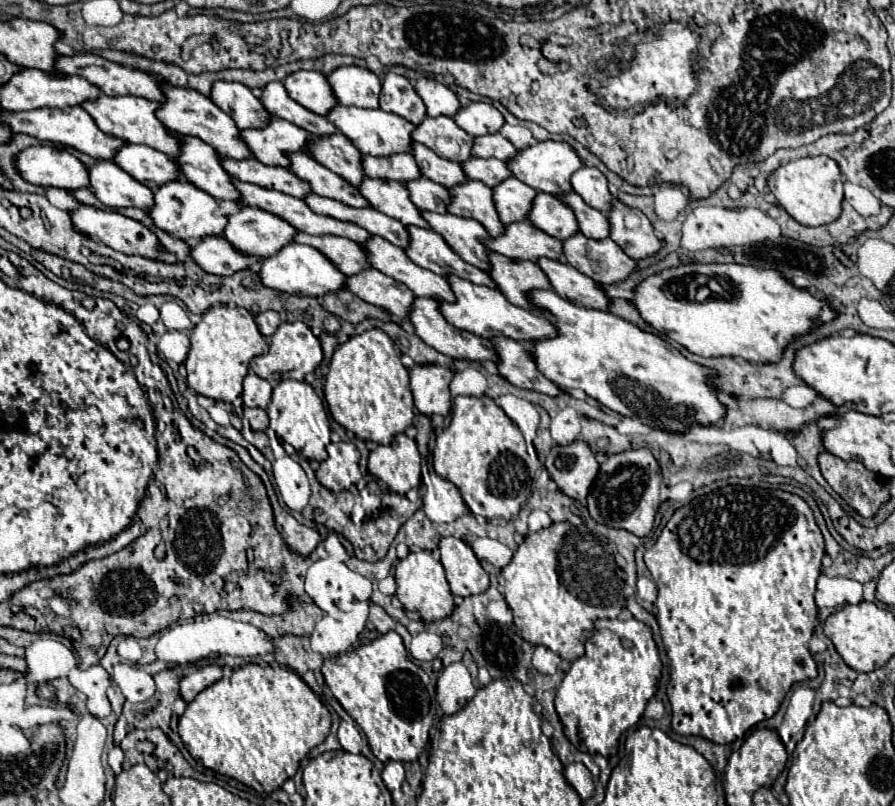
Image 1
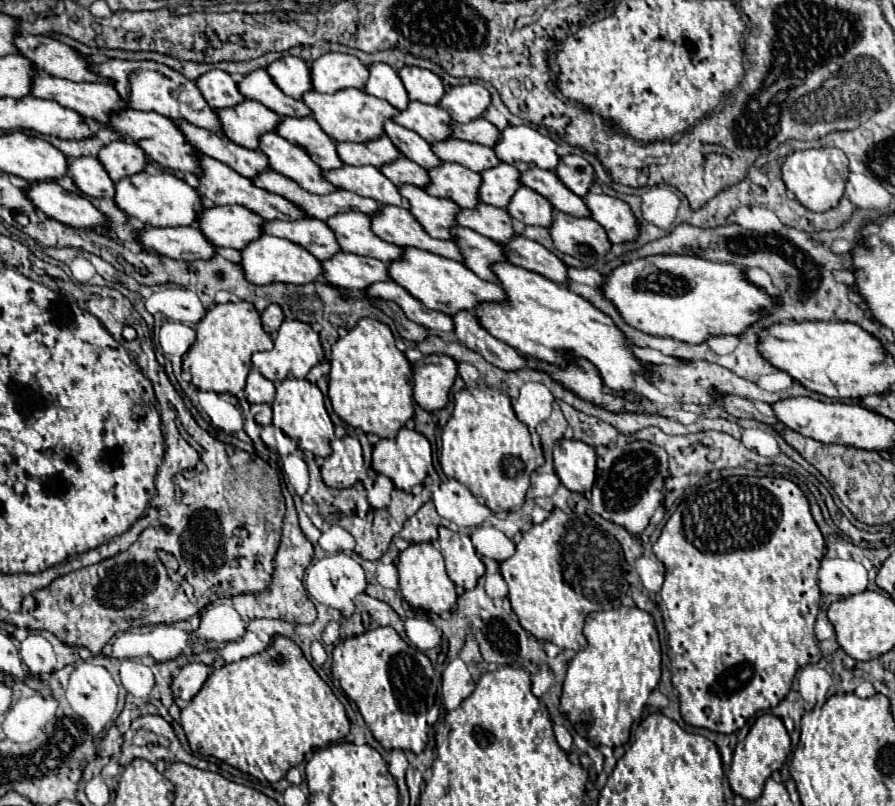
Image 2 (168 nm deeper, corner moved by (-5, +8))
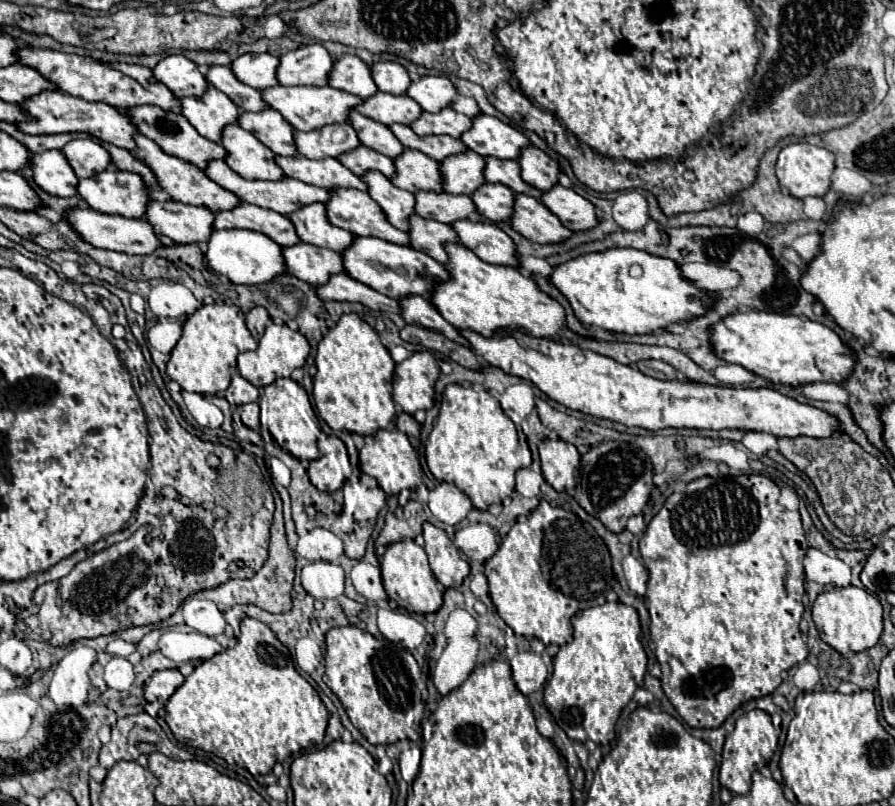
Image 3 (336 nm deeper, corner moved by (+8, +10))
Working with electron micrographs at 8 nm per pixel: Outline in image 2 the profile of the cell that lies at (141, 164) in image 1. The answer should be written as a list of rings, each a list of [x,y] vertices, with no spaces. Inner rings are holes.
[[[114,141],[98,153],[98,159],[102,161],[104,169],[114,177],[114,181],[120,181],[122,177],[132,177],[136,173],[142,173],[148,165],[148,157],[140,145],[134,141]]]

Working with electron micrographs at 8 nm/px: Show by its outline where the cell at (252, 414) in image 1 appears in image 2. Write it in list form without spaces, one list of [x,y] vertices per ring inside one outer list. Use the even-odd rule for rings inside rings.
[[[266,403],[252,405],[250,411],[252,411],[258,425],[270,425],[272,423],[272,407],[270,405],[266,405]]]

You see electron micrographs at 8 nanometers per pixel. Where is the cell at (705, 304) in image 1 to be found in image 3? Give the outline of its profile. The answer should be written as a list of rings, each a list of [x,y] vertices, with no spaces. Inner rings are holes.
[[[609,249],[609,251],[579,255],[561,265],[555,265],[553,273],[549,275],[549,281],[567,297],[575,317],[583,325],[601,327],[613,333],[629,333],[629,335],[653,333],[669,323],[685,323],[685,319],[703,315],[713,303],[713,299],[707,297],[705,291],[693,287],[687,279],[683,279],[677,263],[637,249]]]

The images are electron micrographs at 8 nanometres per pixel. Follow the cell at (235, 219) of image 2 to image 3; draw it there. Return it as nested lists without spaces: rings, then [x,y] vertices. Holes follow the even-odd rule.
[[[149,201],[143,219],[151,223],[155,235],[169,237],[175,243],[207,243],[213,231],[213,211],[205,211],[205,207],[193,207],[179,201]]]

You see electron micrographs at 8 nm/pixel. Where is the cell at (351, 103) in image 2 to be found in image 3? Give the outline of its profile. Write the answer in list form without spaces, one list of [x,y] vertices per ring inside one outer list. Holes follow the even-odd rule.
[[[275,85],[275,87],[263,89],[261,97],[271,109],[281,113],[283,119],[297,131],[313,131],[313,127],[325,127],[325,123],[347,123],[349,111],[357,103],[363,103],[359,97],[349,95],[345,91],[337,91],[329,85],[323,85],[323,87],[307,87],[307,85],[283,87],[283,85]]]

